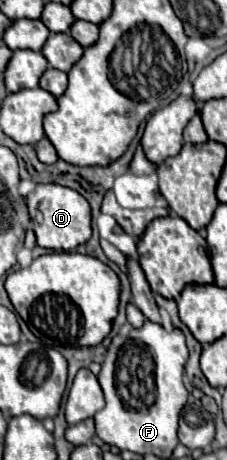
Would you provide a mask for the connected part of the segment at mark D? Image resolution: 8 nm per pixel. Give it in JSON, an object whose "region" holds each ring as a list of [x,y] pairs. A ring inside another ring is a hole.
{"region":[[[36,184],[36,190],[28,194],[26,202],[38,246],[56,252],[70,252],[90,238],[90,206],[76,190],[60,184]]]}

